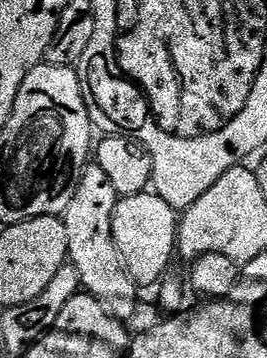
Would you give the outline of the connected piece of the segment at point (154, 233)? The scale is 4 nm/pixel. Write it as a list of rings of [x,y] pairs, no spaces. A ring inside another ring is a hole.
[[[143,192],[119,197],[112,216],[112,236],[116,240],[116,248],[120,248],[120,256],[132,280],[139,287],[153,287],[161,283],[171,269],[170,261],[175,261],[176,258],[179,217],[179,211],[173,210],[156,193]]]

